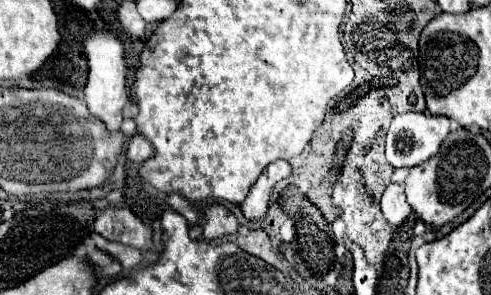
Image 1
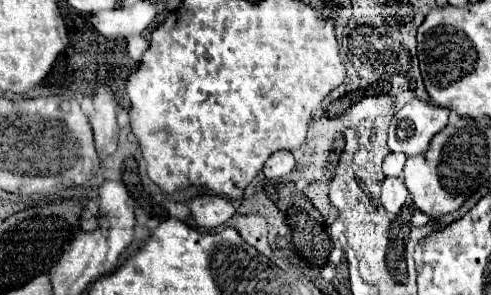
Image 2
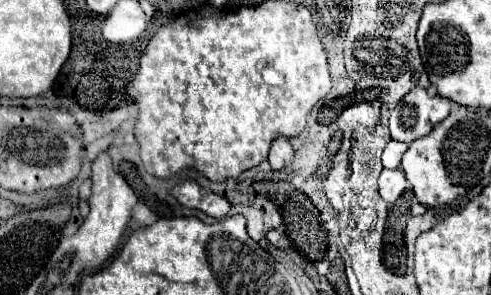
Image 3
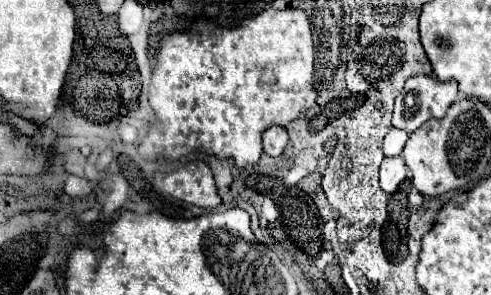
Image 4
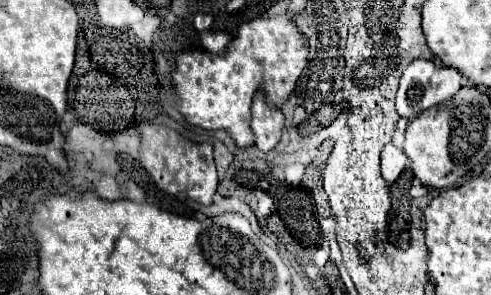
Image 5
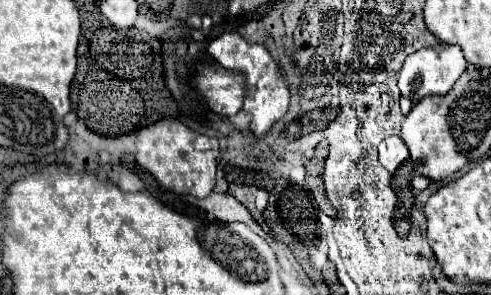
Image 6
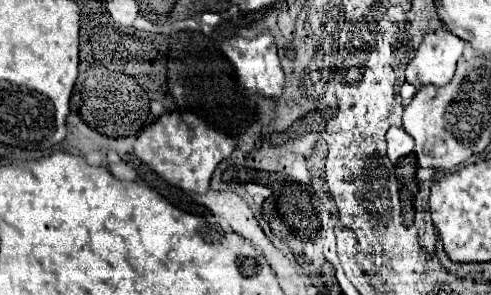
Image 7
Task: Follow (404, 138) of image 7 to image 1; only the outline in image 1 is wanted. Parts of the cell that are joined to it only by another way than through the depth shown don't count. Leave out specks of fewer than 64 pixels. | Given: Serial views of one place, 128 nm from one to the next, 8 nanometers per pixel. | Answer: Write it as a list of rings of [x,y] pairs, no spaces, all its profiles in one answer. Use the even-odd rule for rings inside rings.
[[[388,184],[388,188],[382,194],[382,212],[390,224],[400,224],[412,212],[408,208],[402,184]]]

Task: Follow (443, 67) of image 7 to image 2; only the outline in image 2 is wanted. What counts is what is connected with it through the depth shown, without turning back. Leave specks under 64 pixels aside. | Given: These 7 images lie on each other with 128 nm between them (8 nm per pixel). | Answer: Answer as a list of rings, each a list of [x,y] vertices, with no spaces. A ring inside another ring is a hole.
[[[414,98],[404,108],[400,108],[398,114],[394,116],[394,120],[390,122],[388,148],[392,152],[404,152],[406,156],[422,154],[422,152],[426,152],[430,138],[436,132],[440,132],[446,124],[448,124],[448,108],[436,108],[436,104],[432,104],[432,102],[424,102],[424,100]]]

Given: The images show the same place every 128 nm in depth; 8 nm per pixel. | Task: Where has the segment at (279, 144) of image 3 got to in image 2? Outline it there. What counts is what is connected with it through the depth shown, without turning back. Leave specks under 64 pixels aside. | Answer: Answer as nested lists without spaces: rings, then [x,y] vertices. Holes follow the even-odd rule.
[[[280,150],[280,152],[274,152],[268,160],[266,160],[266,164],[264,164],[264,174],[266,174],[266,178],[280,178],[280,176],[284,176],[284,174],[288,174],[292,168],[294,168],[294,156],[292,156],[292,152],[288,152],[288,150]]]

